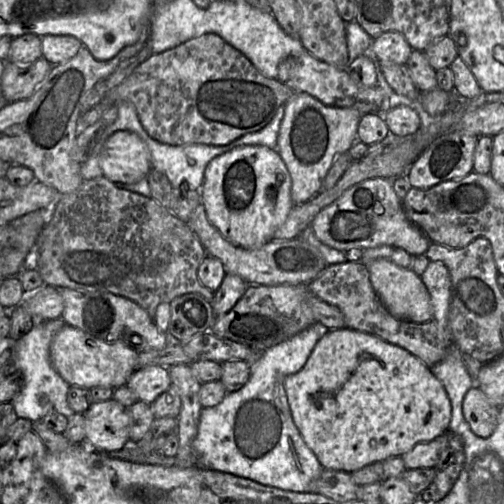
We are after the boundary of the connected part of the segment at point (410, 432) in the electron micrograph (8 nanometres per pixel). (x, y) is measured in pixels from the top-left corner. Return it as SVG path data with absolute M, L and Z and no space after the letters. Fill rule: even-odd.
M350 328L328 330L302 369L285 378L284 388L293 422L324 469L351 473L374 462L402 456L416 444L442 436L451 420L447 392L426 364L400 346Z

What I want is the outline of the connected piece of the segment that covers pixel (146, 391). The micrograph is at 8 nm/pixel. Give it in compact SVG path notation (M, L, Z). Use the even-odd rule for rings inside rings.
M161 365L137 368L126 384L136 394L139 401L147 404L153 403L171 385L169 368Z

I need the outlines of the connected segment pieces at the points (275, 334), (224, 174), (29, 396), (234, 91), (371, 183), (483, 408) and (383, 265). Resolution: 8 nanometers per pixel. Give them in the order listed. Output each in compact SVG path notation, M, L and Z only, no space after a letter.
M249 284L237 304L226 314L216 317L211 333L263 352L316 323L308 304L310 294L308 285Z
M241 146L214 158L206 167L201 188L202 203L211 224L221 235L246 249L264 246L286 221L294 203L291 198L292 179L277 148L267 146Z
M62 318L36 323L28 333L17 340L11 365L21 372L23 385L11 403L18 418L34 422L41 420L50 412L57 412L67 418L75 414L67 401L70 385L57 373L50 359L51 341L54 335L65 325L66 323Z
M205 34L168 51L152 54L101 102L108 106L120 101L133 104L143 128L160 143L224 146L265 127L294 93L279 80L265 77L249 59L218 35Z
M383 178L366 179L348 188L317 214L311 229L323 244L343 252L387 245L417 256L425 254L431 244L427 235L407 217L391 180Z
M477 385L464 396L464 418L479 437L488 438L492 435L498 423L499 411L500 408L492 404Z
M376 259L365 266L375 292L394 317L414 323L426 323L433 320L430 294L421 276L412 269L397 266L391 259Z

